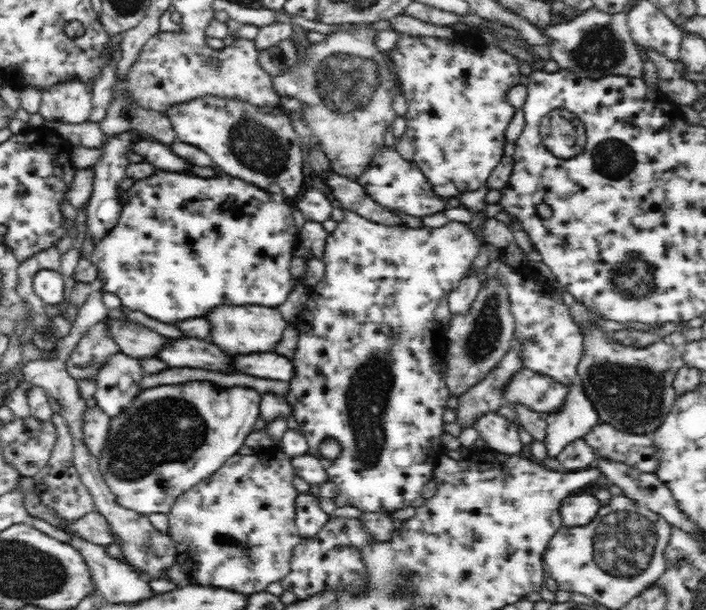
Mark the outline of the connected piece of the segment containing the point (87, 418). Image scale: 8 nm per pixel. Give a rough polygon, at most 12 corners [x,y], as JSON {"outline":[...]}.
{"outline":[[96,405],[82,417],[84,444],[98,458],[111,418]]}

